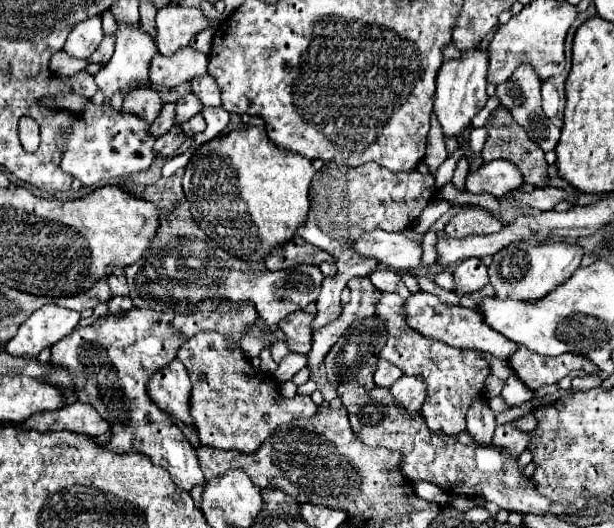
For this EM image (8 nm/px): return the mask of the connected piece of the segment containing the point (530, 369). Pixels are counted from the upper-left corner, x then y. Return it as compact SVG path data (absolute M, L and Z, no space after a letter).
M519 347L517 355L513 355L509 365L523 379L523 383L533 391L537 391L543 385L561 381L573 369L583 369L587 373L597 371L597 367L581 355L565 353L561 357L545 357L529 351L527 347Z

